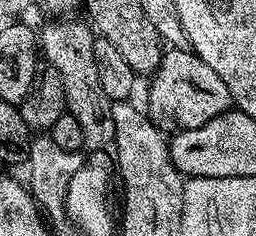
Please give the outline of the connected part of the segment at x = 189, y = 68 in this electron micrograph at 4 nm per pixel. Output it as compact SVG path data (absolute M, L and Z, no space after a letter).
M184 46L169 47L161 55L160 65L151 73L149 80L152 81L148 84L146 115L157 128L168 134L194 130L233 107L226 82L222 82L222 78L218 78L202 58Z

